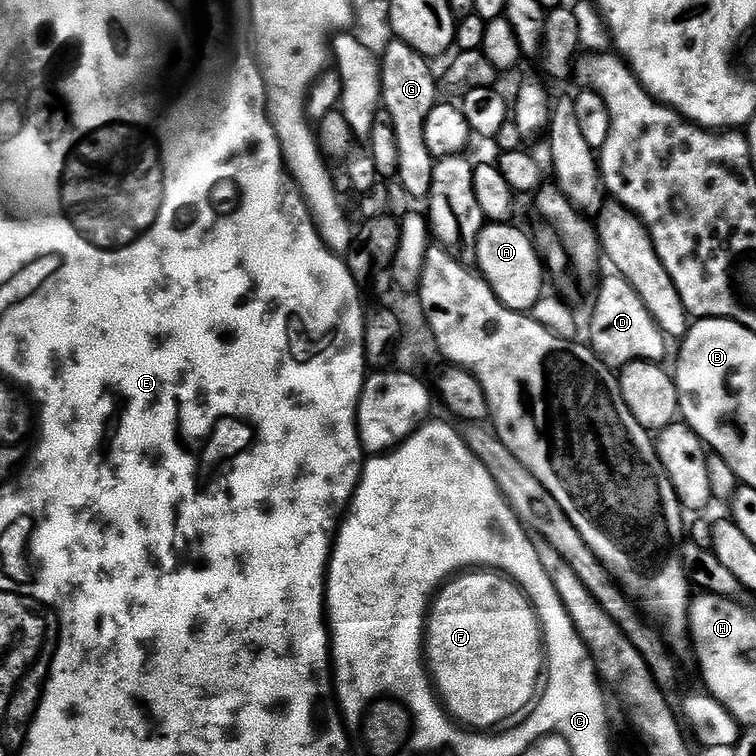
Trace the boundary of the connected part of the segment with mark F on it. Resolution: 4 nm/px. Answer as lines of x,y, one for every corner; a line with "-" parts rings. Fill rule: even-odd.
491,570
465,571
463,574
449,579
439,589
438,595
433,599
430,605
430,611
426,617
424,650
426,653
426,667
430,673
430,679
438,693
439,699
442,701
445,709
449,713
454,714
455,719
461,725
467,726
472,730
492,730
495,729
492,728
495,724
500,724
503,720
510,719
511,716
517,715
516,717
519,717
537,699
538,689
542,684
542,673
546,668
544,635
540,633
540,623
538,622
531,602
528,600
528,595
514,581
508,579
507,576

